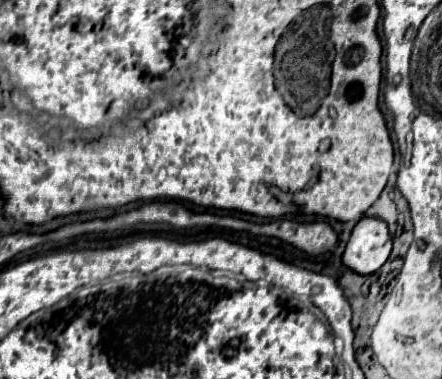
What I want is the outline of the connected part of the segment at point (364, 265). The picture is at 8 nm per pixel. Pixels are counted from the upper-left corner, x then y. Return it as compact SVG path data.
M363 216L351 230L343 252L343 264L357 274L373 274L391 254L391 236L387 222L375 216Z

